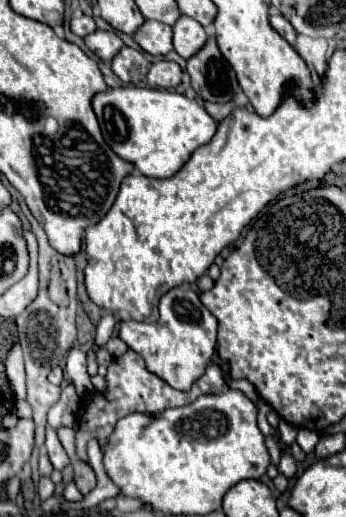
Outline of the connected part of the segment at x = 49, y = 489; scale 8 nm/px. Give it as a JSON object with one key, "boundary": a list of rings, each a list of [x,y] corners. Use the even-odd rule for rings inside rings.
{"boundary":[[[41,476],[39,484],[37,484],[39,498],[41,498],[41,500],[47,500],[47,498],[51,498],[51,496],[53,496],[53,488],[55,488],[55,484],[53,484],[53,482],[51,482],[47,476]]]}

